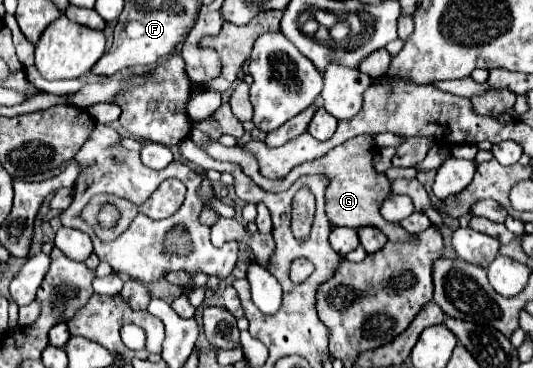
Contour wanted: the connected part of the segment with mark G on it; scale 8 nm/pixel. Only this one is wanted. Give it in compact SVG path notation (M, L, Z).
M358 135L354 139L348 139L346 143L334 147L332 151L326 153L326 157L322 159L314 159L310 163L302 163L298 167L294 167L286 177L278 179L278 181L272 181L264 175L260 175L260 169L258 169L258 163L256 159L238 149L238 147L224 147L220 143L214 143L214 141L208 141L204 143L204 151L212 157L212 159L218 159L218 161L230 161L230 163L238 163L244 173L264 191L270 191L270 193L284 193L290 189L290 185L304 173L326 173L328 179L330 179L330 185L328 185L328 219L332 225L340 225L340 227L352 227L352 229L358 229L358 227L364 227L364 225L372 225L372 227L378 227L390 241L410 241L412 235L408 235L408 231L402 231L400 225L392 225L388 223L382 215L380 215L380 205L382 201L390 195L390 181L384 173L378 173L374 169L374 153L376 153L376 141L374 141L376 135Z

